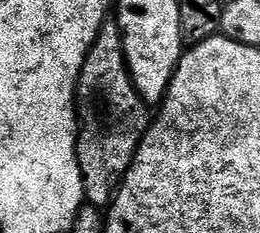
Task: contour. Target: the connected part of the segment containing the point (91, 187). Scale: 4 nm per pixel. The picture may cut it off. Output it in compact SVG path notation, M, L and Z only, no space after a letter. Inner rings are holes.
M109 20L98 32L95 44L86 56L78 87L78 125L76 155L84 181L87 205L107 207L115 198L130 164L134 160L140 139L150 125L150 110L134 88L126 64L120 27Z

